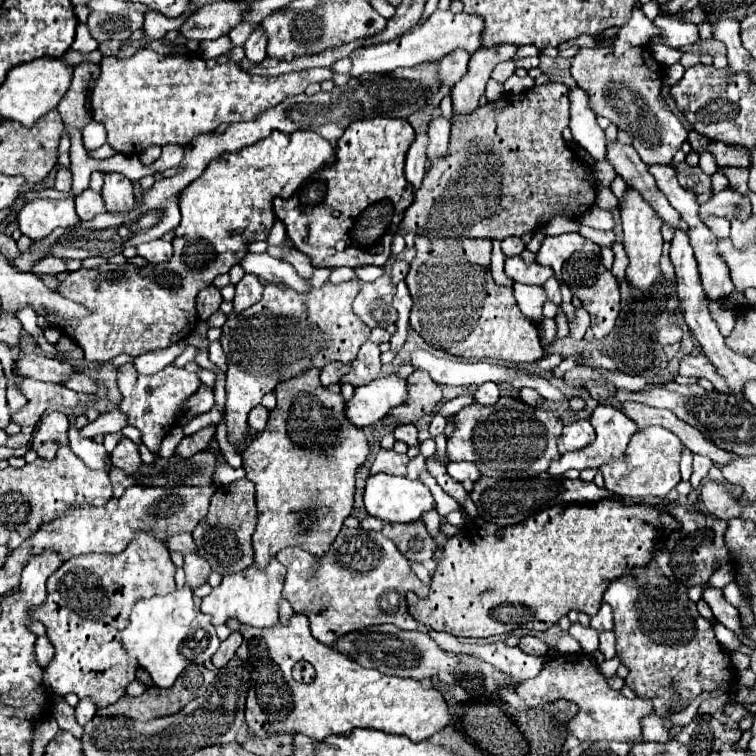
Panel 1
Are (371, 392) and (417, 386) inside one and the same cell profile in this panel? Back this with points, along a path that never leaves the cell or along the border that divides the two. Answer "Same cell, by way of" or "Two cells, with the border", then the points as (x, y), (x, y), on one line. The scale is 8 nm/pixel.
Two cells, with the border (381, 422), (381, 420), (391, 410), (393, 410), (394, 407), (399, 407), (406, 400), (406, 378)

